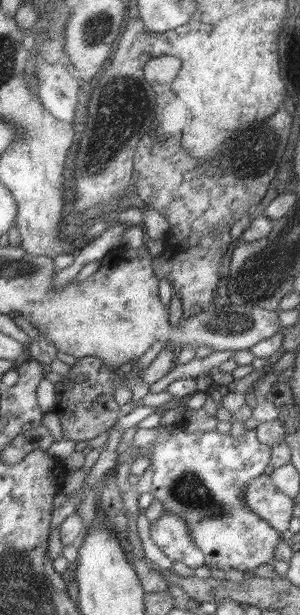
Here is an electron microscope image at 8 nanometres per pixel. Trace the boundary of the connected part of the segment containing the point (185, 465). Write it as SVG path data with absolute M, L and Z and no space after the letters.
M162 426L156 435L156 440L147 444L138 457L149 453L150 467L153 469L153 496L163 503L165 511L176 513L188 525L192 541L198 545L205 555L205 565L210 569L255 571L262 563L270 563L274 558L275 548L282 535L273 529L256 512L247 509L244 504L244 489L250 479L264 474L266 465L272 457L271 447L263 444L258 438L256 430L246 430L242 435L233 437L215 430L188 433L186 429L174 429L169 432Z

